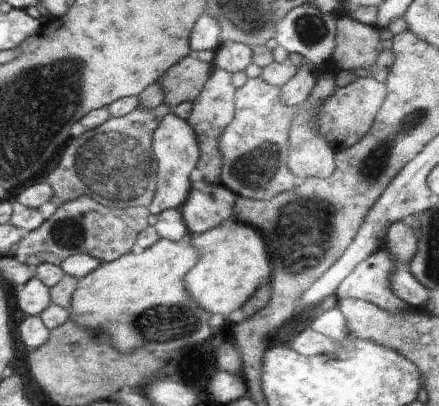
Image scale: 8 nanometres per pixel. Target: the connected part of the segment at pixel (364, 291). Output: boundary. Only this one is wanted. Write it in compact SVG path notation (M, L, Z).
M387 247L379 249L359 263L340 283L336 295L366 299L380 309L402 315L412 307L401 300L392 287L392 276L400 268L408 269L408 263L396 261Z

